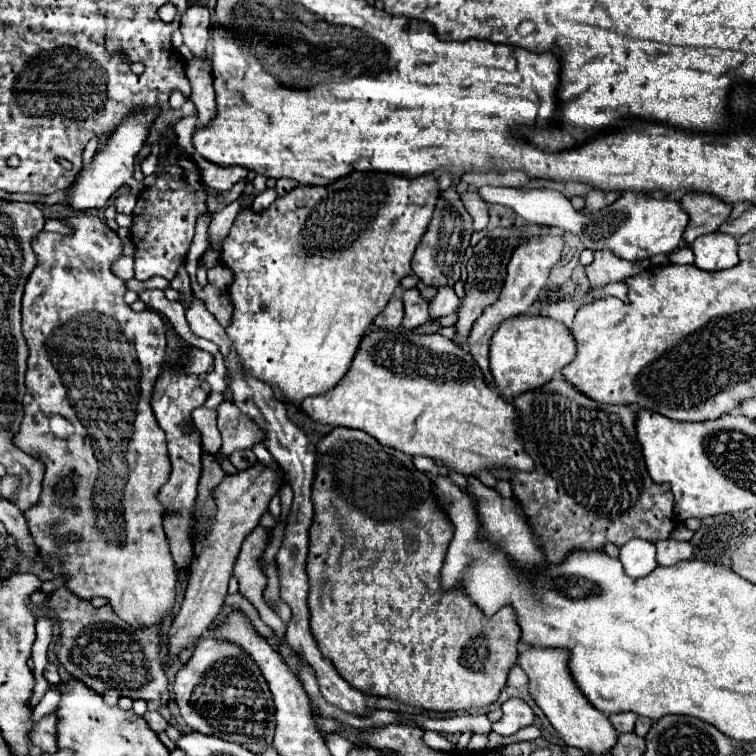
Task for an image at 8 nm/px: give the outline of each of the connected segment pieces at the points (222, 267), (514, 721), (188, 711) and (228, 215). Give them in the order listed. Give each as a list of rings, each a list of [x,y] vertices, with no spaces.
[[[218,262],[208,270],[208,282],[216,288],[228,288],[228,284],[232,284],[232,270],[226,264]]]
[[[510,698],[502,704],[502,718],[498,722],[492,724],[492,730],[502,734],[502,736],[510,736],[514,732],[518,732],[520,728],[526,728],[534,722],[534,712],[532,708],[520,700],[520,698]]]
[[[200,638],[192,658],[176,674],[174,694],[180,716],[194,732],[234,740],[254,754],[272,744],[276,726],[272,694],[258,664],[238,644]]]
[[[238,198],[236,202],[232,202],[230,206],[226,206],[224,210],[212,214],[212,220],[210,220],[210,226],[208,226],[208,232],[210,232],[210,238],[212,238],[212,250],[216,250],[216,254],[220,254],[222,250],[222,238],[224,238],[224,230],[230,230],[238,210],[240,210],[240,202],[242,198]]]

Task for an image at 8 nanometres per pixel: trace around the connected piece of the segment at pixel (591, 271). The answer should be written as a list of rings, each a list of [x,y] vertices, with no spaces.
[[[596,250],[594,262],[586,268],[586,274],[592,286],[604,286],[638,274],[640,270],[644,270],[644,266],[646,262],[620,260],[612,250]]]

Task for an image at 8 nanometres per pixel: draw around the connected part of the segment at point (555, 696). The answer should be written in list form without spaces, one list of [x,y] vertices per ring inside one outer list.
[[[522,644],[520,650],[520,666],[530,678],[530,696],[542,708],[566,746],[580,748],[584,754],[610,754],[616,746],[618,732],[606,714],[596,710],[584,696],[580,696],[580,690],[574,686],[568,672],[570,654],[558,648],[532,648],[526,644]]]

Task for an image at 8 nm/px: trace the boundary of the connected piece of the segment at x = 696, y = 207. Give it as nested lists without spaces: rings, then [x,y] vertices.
[[[688,192],[682,198],[682,206],[690,214],[690,222],[684,232],[684,240],[688,244],[692,244],[698,236],[716,232],[732,212],[732,204],[726,204],[716,196],[700,192]]]

